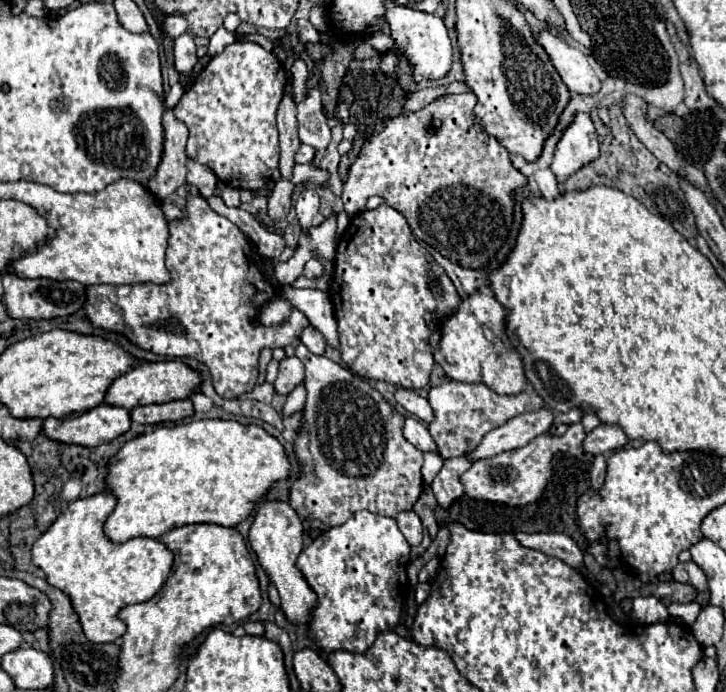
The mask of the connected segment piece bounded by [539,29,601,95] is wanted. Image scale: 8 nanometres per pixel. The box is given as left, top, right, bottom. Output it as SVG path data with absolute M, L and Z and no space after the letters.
M545 29L539 35L539 43L545 47L547 55L551 57L555 69L559 71L563 83L569 87L571 93L581 93L581 95L595 95L601 89L601 81L583 59L583 53L569 45L565 39L557 37L551 29Z

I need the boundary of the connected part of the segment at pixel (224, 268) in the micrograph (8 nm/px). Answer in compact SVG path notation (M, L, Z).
M191 195L187 199L187 217L183 217L181 221L173 221L169 223L169 247L167 247L167 269L171 273L171 283L165 283L165 285L155 285L155 283L141 283L141 285L93 285L93 287L87 287L87 303L85 303L85 315L89 317L89 321L95 325L95 327L103 327L105 331L117 331L117 333L123 333L125 337L129 337L135 345L143 347L143 349L149 349L153 353L159 353L159 355L171 355L171 357L193 357L197 361L203 361L209 369L211 369L211 377L213 377L213 387L215 391L225 397L225 399L237 399L239 395L243 393L249 393L253 387L255 387L255 381L257 381L257 363L259 363L259 351L263 347L269 347L269 349L275 349L275 347L287 347L291 345L303 331L303 327L309 325L307 317L293 309L289 321L285 321L283 325L279 327L265 327L265 325L255 325L257 321L257 315L259 315L259 307L263 303L267 303L269 299L273 299L273 295L277 293L277 289L263 277L263 273L259 271L259 267L255 265L253 261L255 253L253 253L253 247L249 243L249 239L239 231L239 227L235 227L229 219L225 219L223 215L217 215L209 205L207 201L201 197L201 195Z

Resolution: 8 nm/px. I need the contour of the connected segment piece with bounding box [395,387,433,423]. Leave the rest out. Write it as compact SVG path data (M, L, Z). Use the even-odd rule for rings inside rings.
M399 387L395 391L395 399L397 399L399 405L405 407L407 413L419 417L423 423L431 423L433 421L433 409L431 409L429 401L425 397L421 397L421 395L417 395L415 391Z

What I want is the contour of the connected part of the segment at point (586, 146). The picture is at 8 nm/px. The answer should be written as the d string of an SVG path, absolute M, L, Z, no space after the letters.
M587 113L575 115L555 149L551 171L559 183L565 183L575 171L599 157L599 141L593 121Z

